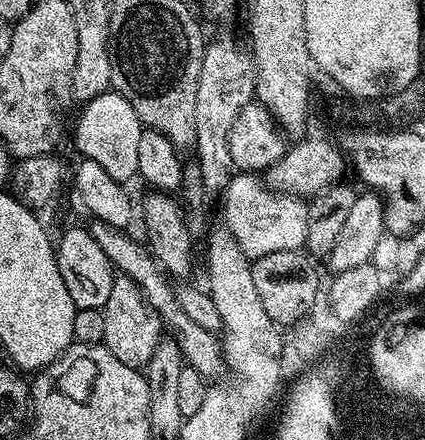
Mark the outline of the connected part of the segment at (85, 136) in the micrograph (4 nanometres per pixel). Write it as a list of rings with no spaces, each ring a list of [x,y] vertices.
[[[113,90],[87,101],[74,128],[74,144],[81,157],[99,163],[108,176],[118,184],[125,185],[137,177],[139,159],[136,155],[140,146],[143,124],[131,103]]]

